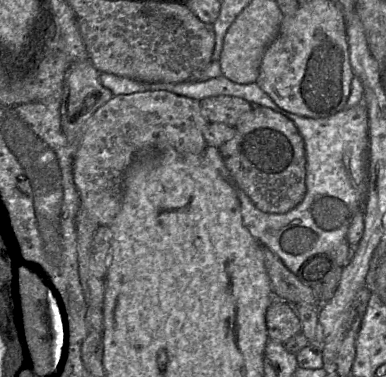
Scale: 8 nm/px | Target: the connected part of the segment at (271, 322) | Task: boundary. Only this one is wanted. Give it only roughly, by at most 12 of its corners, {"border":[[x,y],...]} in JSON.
{"border":[[274,299],[266,311],[271,340],[284,343],[301,333],[289,303]]}

